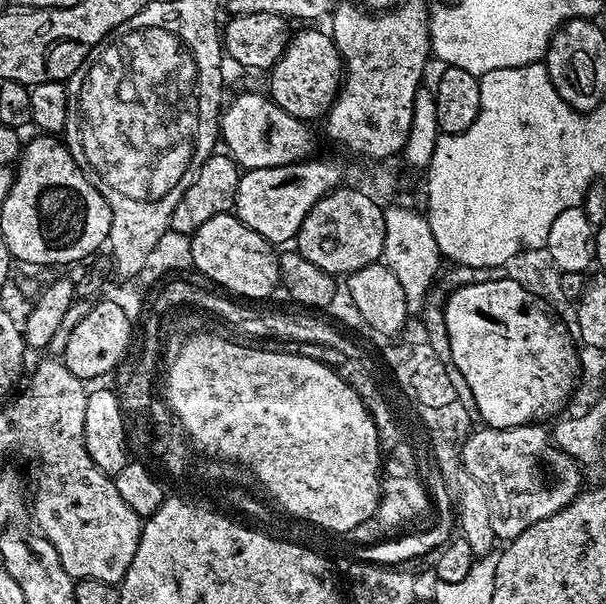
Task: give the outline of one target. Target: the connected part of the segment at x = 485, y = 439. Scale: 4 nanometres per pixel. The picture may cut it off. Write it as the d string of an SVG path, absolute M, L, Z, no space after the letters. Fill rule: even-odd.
M539 423L508 429L479 427L479 430L476 428L464 443L462 465L471 465L469 475L473 475L473 479L477 479L477 483L481 483L481 487L487 492L493 531L500 542L510 543L513 539L517 539L517 535L521 535L521 531L525 531L533 523L537 523L557 511L561 511L581 492L577 469L579 467L575 466L574 458L562 451L555 451L551 457L552 476L547 483L538 479L537 467L541 463L541 457L553 449L552 434L550 432L547 434L543 428L544 426Z

